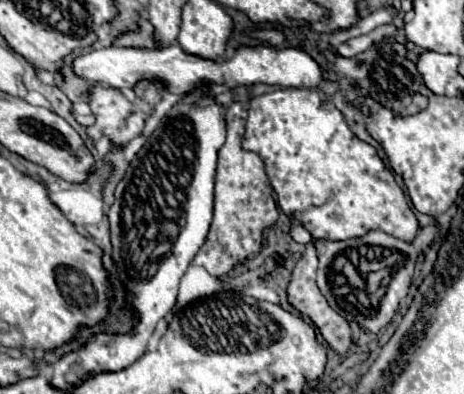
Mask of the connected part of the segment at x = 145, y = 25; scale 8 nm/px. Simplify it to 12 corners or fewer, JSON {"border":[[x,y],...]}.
{"border":[[139,21],[139,31],[123,33],[115,45],[161,49],[153,25]]}

